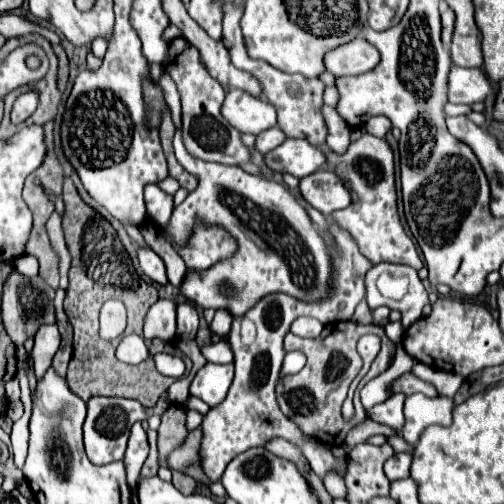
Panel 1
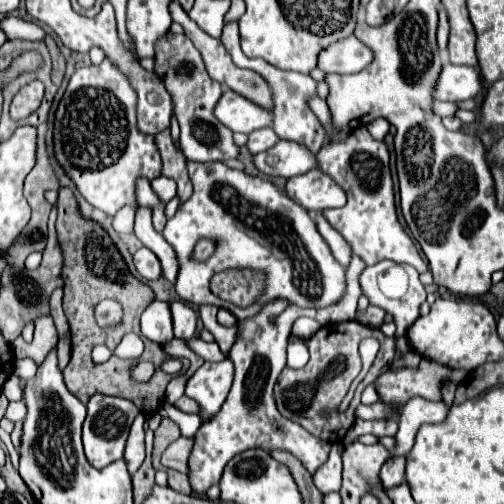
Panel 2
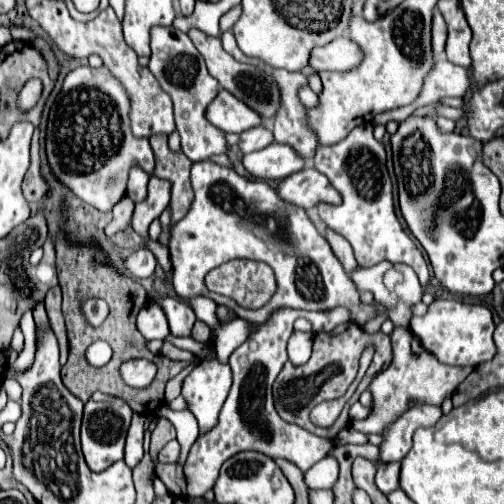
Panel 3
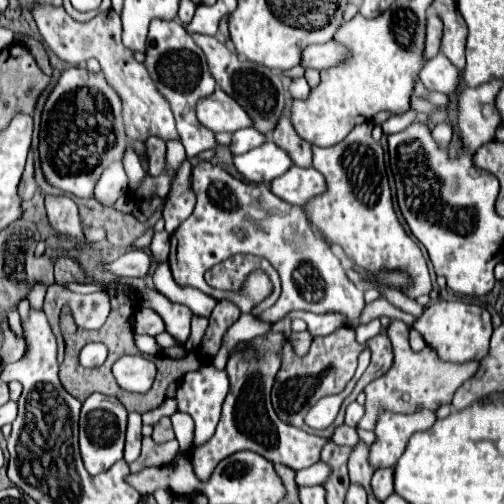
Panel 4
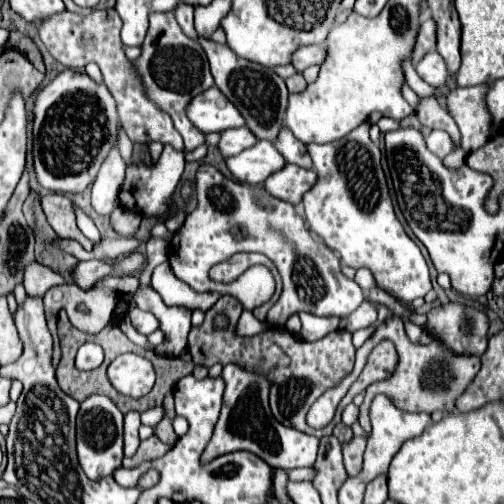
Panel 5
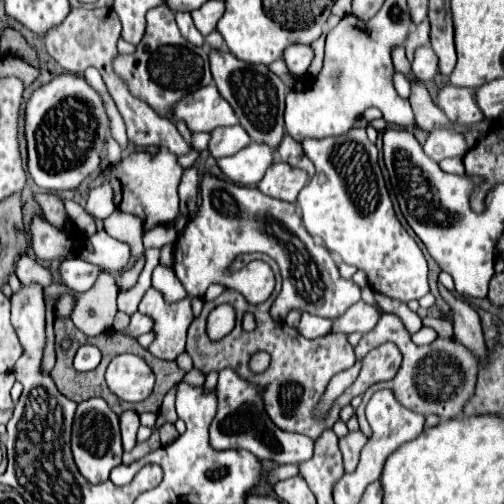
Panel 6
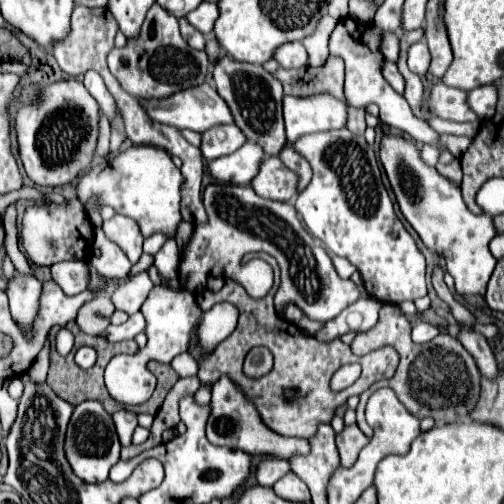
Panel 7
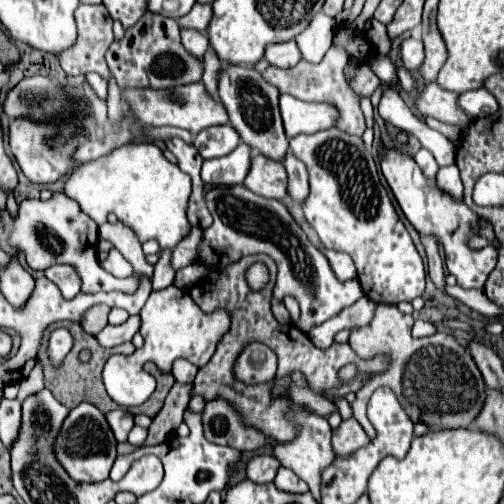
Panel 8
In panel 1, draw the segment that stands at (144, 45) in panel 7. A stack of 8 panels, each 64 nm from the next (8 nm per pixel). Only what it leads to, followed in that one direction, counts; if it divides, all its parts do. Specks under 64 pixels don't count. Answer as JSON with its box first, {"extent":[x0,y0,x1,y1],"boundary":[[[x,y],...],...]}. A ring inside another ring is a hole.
{"extent":[164,38,250,166],"boundary":[[[174,38],[168,44],[168,60],[164,60],[164,70],[174,80],[180,102],[182,102],[182,140],[186,150],[200,160],[210,160],[218,164],[236,166],[240,162],[250,162],[250,152],[240,140],[240,132],[232,128],[220,114],[220,104],[224,102],[222,86],[208,74],[200,62],[200,54],[186,38]]]}

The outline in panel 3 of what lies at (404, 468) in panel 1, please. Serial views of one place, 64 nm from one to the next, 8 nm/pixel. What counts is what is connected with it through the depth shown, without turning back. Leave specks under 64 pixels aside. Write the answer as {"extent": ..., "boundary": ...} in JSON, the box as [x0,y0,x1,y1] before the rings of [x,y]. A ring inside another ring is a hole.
{"extent":[376,462,400,494],"boundary":[[[392,462],[392,464],[378,464],[378,472],[376,472],[376,486],[380,492],[390,494],[398,488],[398,476],[400,476],[400,464]]]}

